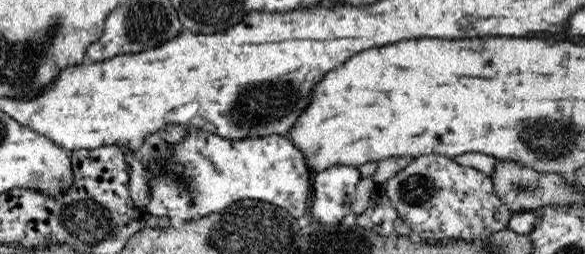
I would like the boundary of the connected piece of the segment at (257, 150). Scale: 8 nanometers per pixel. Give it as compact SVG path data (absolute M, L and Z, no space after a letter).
M189 127L187 135L179 143L171 145L175 149L174 157L164 160L161 164L152 164L148 168L151 198L145 208L146 214L170 219L180 217L190 222L207 217L211 213L219 213L239 200L269 201L273 205L279 205L279 208L285 209L297 219L309 211L310 204L307 203L307 199L311 201L314 175L307 169L303 153L282 135L232 140Z

